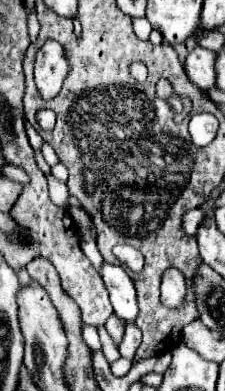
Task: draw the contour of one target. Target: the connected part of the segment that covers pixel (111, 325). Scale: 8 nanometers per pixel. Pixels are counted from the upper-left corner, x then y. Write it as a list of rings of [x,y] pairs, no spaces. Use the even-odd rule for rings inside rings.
[[[110,315],[110,319],[108,319],[108,323],[104,325],[106,327],[106,331],[108,331],[108,335],[112,337],[112,341],[116,343],[116,347],[122,343],[122,335],[124,335],[124,325],[120,323],[120,319],[116,317],[116,315]]]

